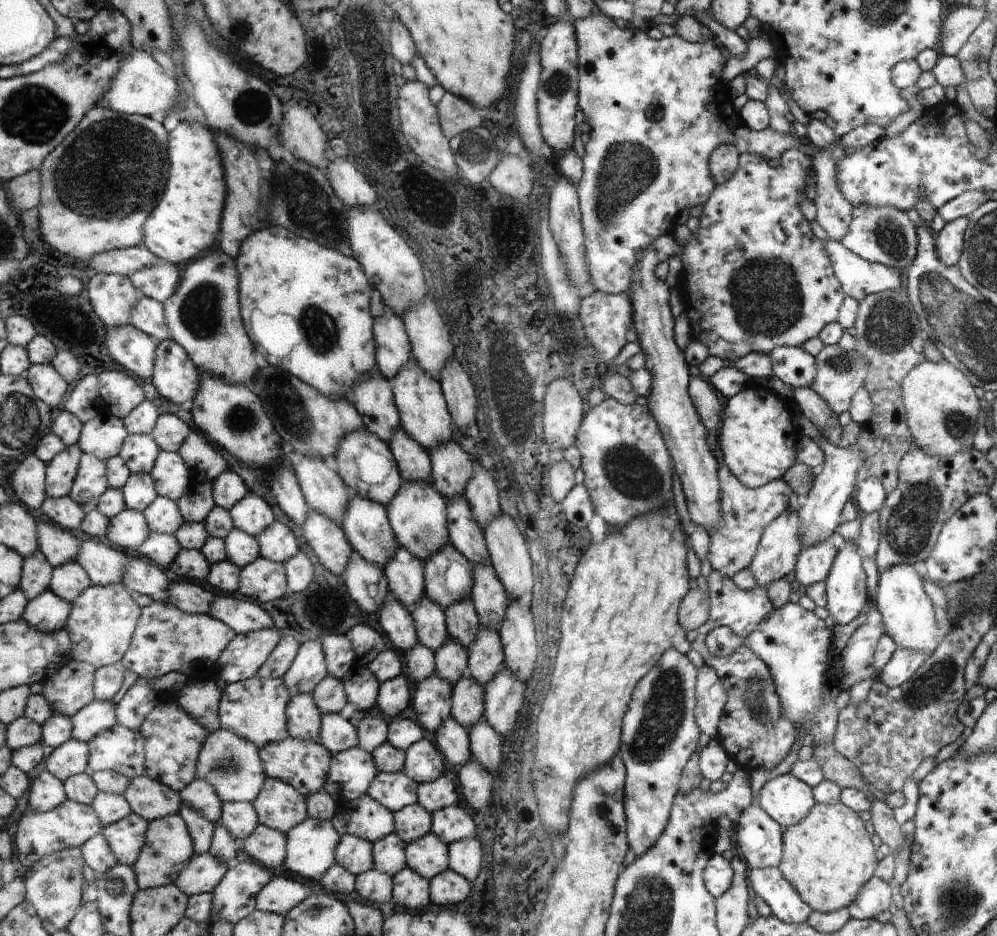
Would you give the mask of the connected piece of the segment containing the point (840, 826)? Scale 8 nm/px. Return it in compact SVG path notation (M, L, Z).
M816 804L797 825L784 829L784 856L778 866L802 900L821 913L846 909L860 888L872 878L876 868L876 850L862 818L850 807Z

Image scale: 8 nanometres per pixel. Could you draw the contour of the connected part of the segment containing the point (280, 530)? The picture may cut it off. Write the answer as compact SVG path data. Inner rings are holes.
M274 521L255 538L260 544L261 556L277 563L284 564L300 551L292 530L279 521Z

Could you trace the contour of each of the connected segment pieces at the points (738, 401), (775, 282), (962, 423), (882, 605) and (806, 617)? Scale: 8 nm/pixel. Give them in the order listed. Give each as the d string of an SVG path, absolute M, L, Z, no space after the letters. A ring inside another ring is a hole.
M753 384L727 399L726 422L718 432L724 464L747 487L761 488L769 482L782 480L786 470L794 466L796 440L792 438L790 414L778 398Z
M801 149L785 150L785 153L779 158L778 168L770 168L770 164L765 158L762 158L762 155L754 154L753 152L739 154L738 168L734 176L728 182L716 184L713 194L706 204L702 206L703 210L698 218L699 226L697 232L693 234L684 246L681 246L681 261L685 265L685 271L684 274L678 274L675 289L680 293L685 303L687 316L693 319L693 339L696 342L702 342L712 356L718 356L722 360L736 360L753 352L769 355L778 346L801 347L806 340L817 337L824 326L837 321L839 317L838 308L841 308L841 305L844 304L842 300L846 296L842 292L843 287L837 278L836 272L833 270L833 263L826 248L822 248L822 242L812 234L812 228L810 228L808 220L802 215L799 206L799 198L803 195L806 196L806 190L802 190L802 188L804 188L806 170L810 170L810 166L812 166L812 156Z
M925 359L921 365L909 372L903 382L906 420L914 442L924 454L952 457L970 450L968 446L972 446L972 438L976 432L976 418L980 412L980 404L978 404L978 398L974 394L972 385L973 383L962 371L946 360L935 363Z
M896 564L879 573L876 606L882 614L885 633L894 640L897 648L924 652L931 655L943 639L943 629L934 616L932 602L924 591L924 582L911 564Z
M798 603L786 604L782 608L773 608L766 620L744 640L744 645L761 658L772 671L777 694L786 708L786 718L802 728L804 722L812 724L812 731L807 742L833 742L837 734L839 712L835 702L824 702L822 696L822 680L828 668L833 668L834 662L828 662L830 642L832 642L832 628L826 628L825 619L818 618L812 611L804 609ZM820 702L823 709L820 712Z

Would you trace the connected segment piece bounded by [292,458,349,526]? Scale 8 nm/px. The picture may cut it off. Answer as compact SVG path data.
M304 458L292 469L310 510L325 514L332 522L342 526L349 508L348 496L340 476L320 458Z

